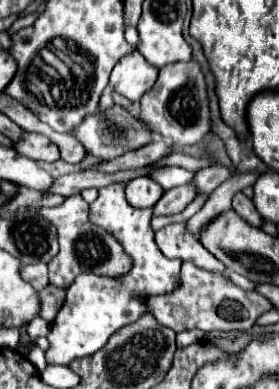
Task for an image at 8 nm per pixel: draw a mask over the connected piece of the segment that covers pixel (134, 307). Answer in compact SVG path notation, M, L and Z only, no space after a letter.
M124 183L100 189L98 199L90 205L90 219L98 227L104 227L108 233L112 233L118 241L122 241L122 247L134 259L134 267L132 267L132 271L128 275L124 275L124 279L98 279L96 275L86 275L84 273L84 275L78 275L72 281L72 285L68 287L66 301L64 301L64 303L70 303L70 305L62 305L62 309L58 311L58 315L54 319L54 329L48 335L48 339L50 339L50 351L46 353L48 363L68 365L74 359L94 355L98 349L102 349L108 343L108 339L110 339L110 335L114 331L118 331L120 327L124 327L128 323L134 323L144 313L148 313L148 305L146 305L148 297L170 293L180 285L182 261L180 259L168 259L158 251L158 245L154 241L154 231L150 227L150 217L152 217L152 209L134 209L134 207L130 207L126 203L126 199L124 199Z

